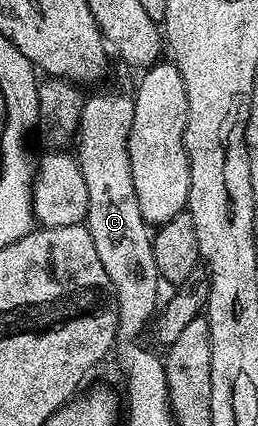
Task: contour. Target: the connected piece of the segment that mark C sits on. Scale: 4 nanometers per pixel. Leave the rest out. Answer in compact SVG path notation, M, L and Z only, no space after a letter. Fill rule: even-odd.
M98 93L95 97L87 96L82 102L82 114L78 124L76 160L84 175L84 187L88 187L88 211L84 222L92 235L92 243L96 243L96 255L100 255L100 263L104 263L104 271L108 271L108 279L114 288L118 300L118 336L119 340L136 336L142 328L151 324L152 318L159 312L158 283L160 276L153 259L153 236L151 226L140 215L136 193L132 187L132 171L128 155L128 139L134 114L134 98L127 93Z

